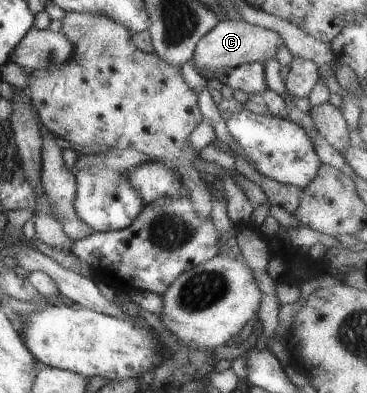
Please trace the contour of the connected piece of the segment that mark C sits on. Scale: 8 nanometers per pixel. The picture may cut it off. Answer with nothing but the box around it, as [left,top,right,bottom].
[193,17,284,80]

